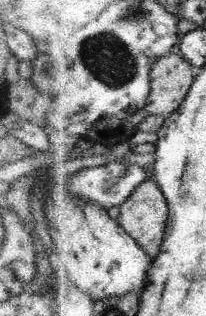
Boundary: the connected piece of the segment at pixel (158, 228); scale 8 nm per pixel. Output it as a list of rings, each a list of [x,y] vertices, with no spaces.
[[[146,180],[122,206],[118,220],[136,242],[158,258],[166,226],[170,216],[170,205],[159,182]]]

